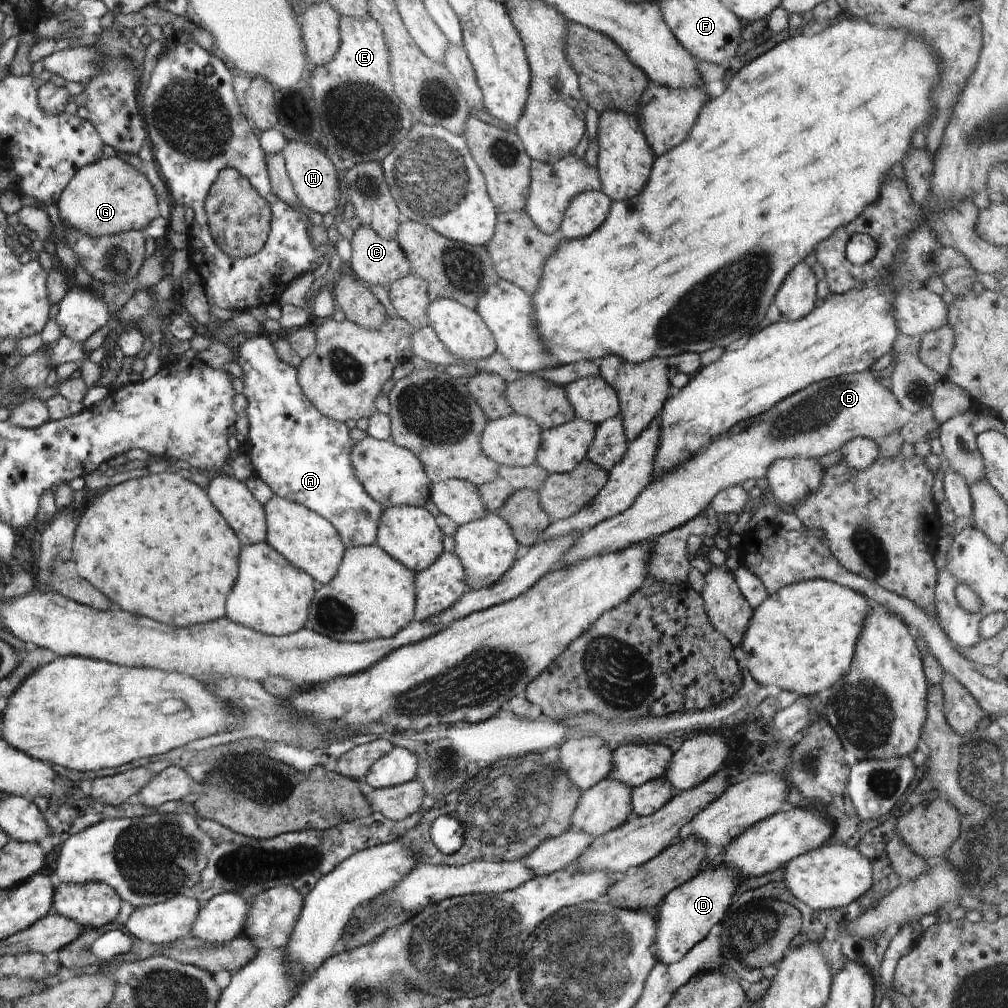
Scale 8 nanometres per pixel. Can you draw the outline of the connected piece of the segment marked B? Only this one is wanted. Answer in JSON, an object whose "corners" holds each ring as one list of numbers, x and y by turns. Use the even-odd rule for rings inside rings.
{"corners":[[870,371,820,379,819,382,810,384,807,388,778,402,771,410,766,410,766,413,737,423,729,431,709,439,695,454,687,456,687,460,678,464,674,469,656,474,651,484,642,490,630,508,617,516,600,522,597,526,578,536,569,554,552,570,594,556,619,552,639,543,651,544,656,538,662,537,662,534,685,526,690,520,695,520,711,507,714,498,724,490,742,485,746,480,757,481,760,478,765,478,770,466,773,466,774,462,779,459,794,459,795,457,818,459,841,450,846,442,855,437,870,438,872,441,878,442,887,435,898,432,894,414,899,408,894,394,888,388,887,383,879,379,877,373]]}

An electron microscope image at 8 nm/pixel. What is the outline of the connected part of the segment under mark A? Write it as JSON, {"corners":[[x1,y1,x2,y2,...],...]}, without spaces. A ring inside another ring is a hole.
{"corners":[[259,334,259,336,256,336,256,338,250,338,250,340,246,340,241,346,236,345,234,347,237,354,236,362,238,362,238,364,244,370,244,375,242,376,245,387,243,396,248,400,248,407,245,409,245,412,248,416,248,420,250,421,250,436,248,436,248,442,250,442,249,458,251,464,253,465,254,475,260,480,264,481,264,484,267,484,270,487,272,493,275,496,300,504,301,506,308,508,308,510,311,512,322,516,327,522,330,522,330,525,334,526,334,529,341,537,345,549,355,548,358,546,376,545,378,522,380,521,384,508,382,508,378,502,374,501,374,498,371,498,364,491,362,484,356,477,351,462,351,451,353,450,354,442,352,441,351,435,349,434,351,430,347,428,346,423,340,423,336,420,325,418,313,406,313,403,310,402,306,396,304,396,297,380,297,369,290,366,290,364,282,362,282,360,278,358,271,343,271,338,268,334]]}

